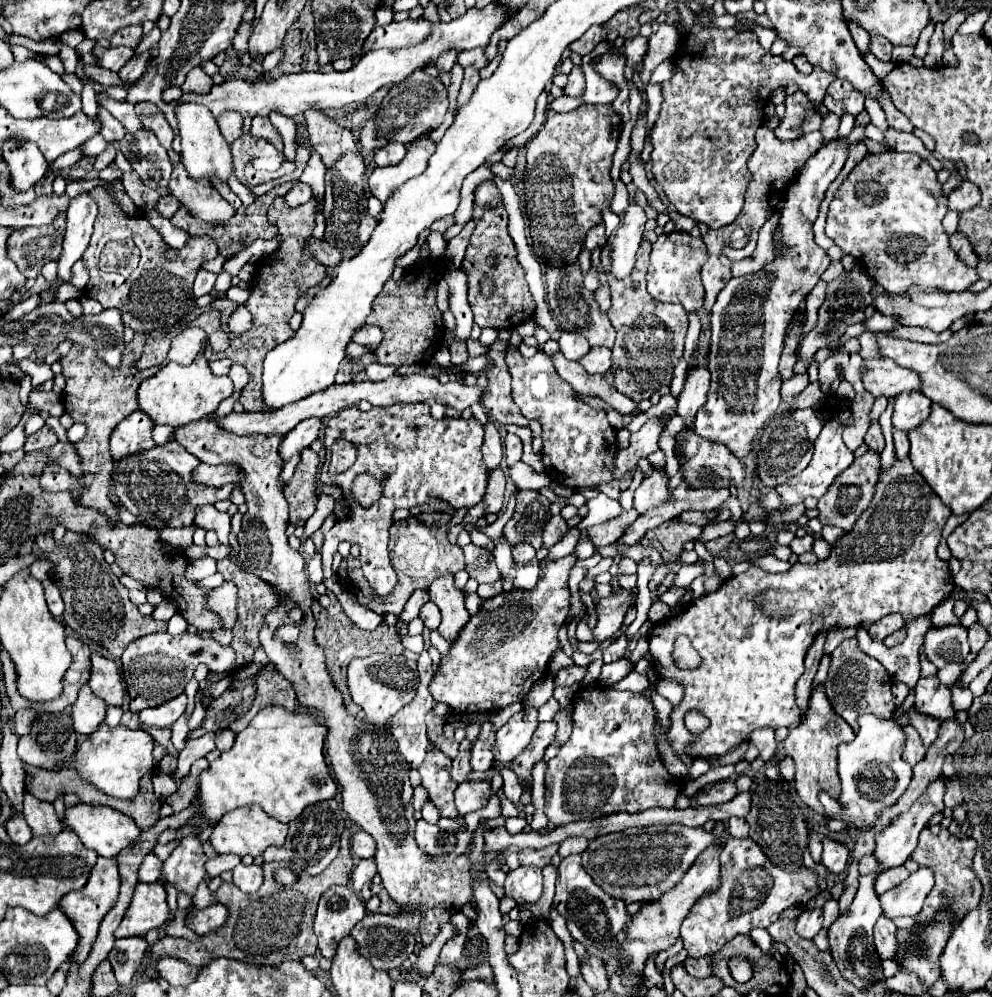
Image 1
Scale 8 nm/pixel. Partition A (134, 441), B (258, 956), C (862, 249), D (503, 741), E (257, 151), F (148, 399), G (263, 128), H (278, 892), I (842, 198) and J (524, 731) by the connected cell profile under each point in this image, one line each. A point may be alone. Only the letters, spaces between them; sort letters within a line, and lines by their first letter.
A
B H
C I
D J
E
F
G

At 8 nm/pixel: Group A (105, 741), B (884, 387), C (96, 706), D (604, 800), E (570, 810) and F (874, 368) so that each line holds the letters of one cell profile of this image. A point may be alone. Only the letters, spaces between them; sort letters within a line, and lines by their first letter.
A
B F
C
D E

